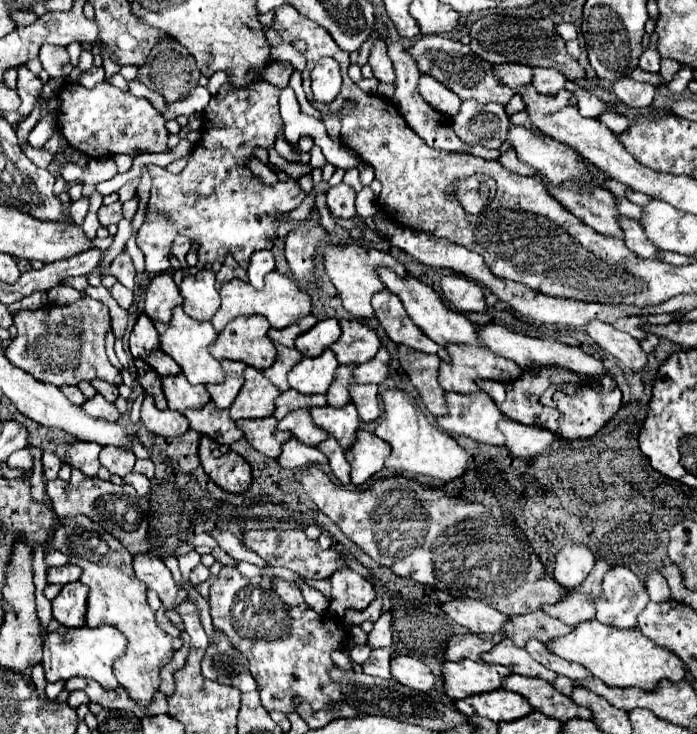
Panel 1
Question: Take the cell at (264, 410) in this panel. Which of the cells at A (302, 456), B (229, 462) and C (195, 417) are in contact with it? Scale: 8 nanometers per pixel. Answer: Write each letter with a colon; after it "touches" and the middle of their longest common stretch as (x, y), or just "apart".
A: apart
B: apart
C: touches (230, 415)

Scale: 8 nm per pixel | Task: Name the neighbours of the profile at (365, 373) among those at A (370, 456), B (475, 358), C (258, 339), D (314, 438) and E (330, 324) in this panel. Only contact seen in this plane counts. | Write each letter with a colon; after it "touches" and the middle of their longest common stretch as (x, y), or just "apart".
A: apart
B: apart
C: apart
D: apart
E: apart

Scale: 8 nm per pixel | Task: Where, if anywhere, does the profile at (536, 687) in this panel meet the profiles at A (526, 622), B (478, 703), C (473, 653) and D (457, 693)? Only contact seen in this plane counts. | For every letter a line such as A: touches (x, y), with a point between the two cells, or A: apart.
A: apart
B: touches (520, 694)
C: apart
D: touches (505, 678)

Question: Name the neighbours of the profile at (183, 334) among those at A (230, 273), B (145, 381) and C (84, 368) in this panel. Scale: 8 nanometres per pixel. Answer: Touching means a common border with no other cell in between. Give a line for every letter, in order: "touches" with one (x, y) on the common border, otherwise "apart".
A: apart
B: apart
C: apart

